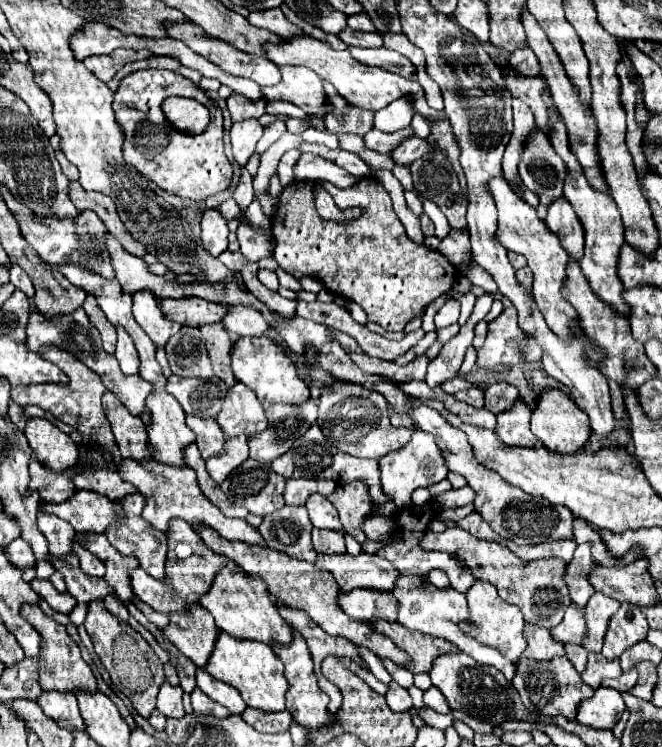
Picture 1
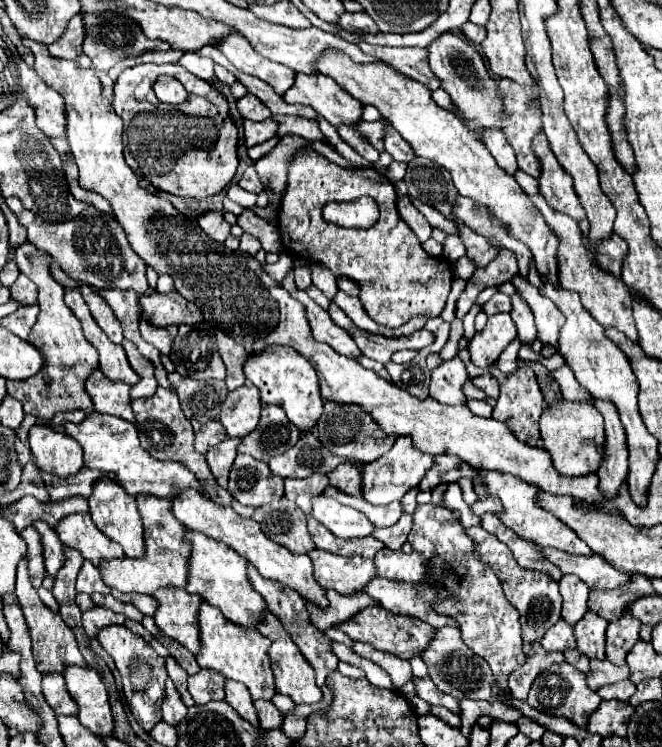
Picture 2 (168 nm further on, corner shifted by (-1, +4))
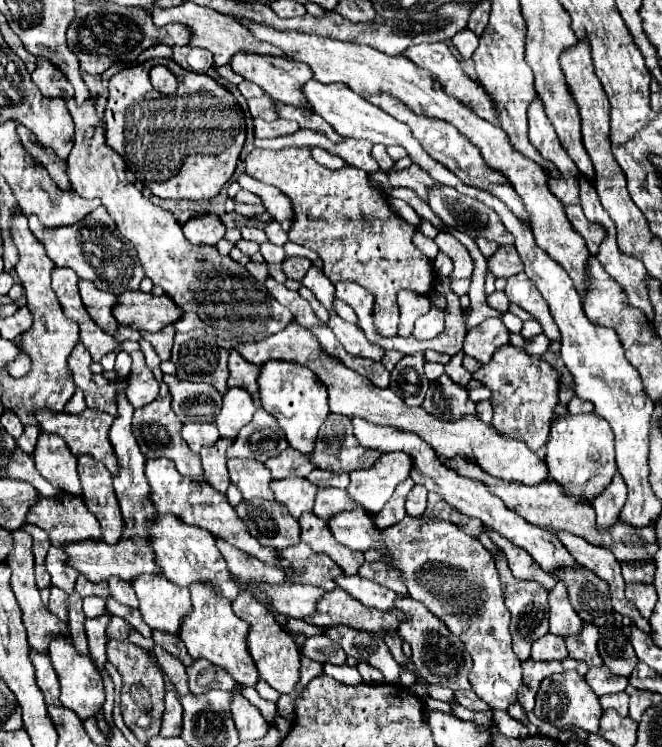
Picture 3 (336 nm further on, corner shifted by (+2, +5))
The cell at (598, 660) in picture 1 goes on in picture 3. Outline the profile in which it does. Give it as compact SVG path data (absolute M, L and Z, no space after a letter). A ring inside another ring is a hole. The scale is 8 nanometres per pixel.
M606 666L590 668L584 678L586 678L586 682L590 684L590 688L592 688L598 696L616 694L616 692L622 692L622 690L628 686L628 678L612 674L610 668L606 668Z

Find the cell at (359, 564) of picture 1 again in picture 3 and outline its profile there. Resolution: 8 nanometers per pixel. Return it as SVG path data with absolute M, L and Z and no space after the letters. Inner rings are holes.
M300 542L294 548L278 550L282 560L286 564L294 564L294 570L298 570L298 582L302 584L314 584L320 588L326 588L328 592L336 588L336 576L342 576L342 568L330 560L326 554L316 554L310 550L308 544Z

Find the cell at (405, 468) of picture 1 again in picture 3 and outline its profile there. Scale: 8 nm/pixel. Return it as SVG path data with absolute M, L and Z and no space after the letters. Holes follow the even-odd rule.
M388 452L388 454L382 454L372 468L350 472L350 486L346 490L366 512L376 514L390 500L390 496L394 494L396 486L410 476L410 468L412 466L414 466L414 462L412 462L412 458L406 452Z

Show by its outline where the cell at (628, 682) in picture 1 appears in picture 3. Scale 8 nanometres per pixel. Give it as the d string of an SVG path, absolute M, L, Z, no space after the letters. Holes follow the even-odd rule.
M626 692L602 696L602 698L600 698L600 704L602 704L602 708L614 708L614 710L618 710L622 716L628 716L628 694L626 694Z

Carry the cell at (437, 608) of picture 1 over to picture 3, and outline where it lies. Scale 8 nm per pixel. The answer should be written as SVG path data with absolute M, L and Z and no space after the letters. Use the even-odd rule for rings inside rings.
M358 574L356 576L338 576L336 584L342 590L346 590L352 598L362 602L364 606L376 608L376 610L392 610L394 602L398 598L396 592L382 588L380 584L374 584L372 580L364 580Z

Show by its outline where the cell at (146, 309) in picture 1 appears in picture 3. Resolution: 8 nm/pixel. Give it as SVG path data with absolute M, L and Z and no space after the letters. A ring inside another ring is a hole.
M169 324L157 333L143 332L142 338L152 344L160 360L170 360L170 350L172 350L172 340L174 340L176 329L173 324Z

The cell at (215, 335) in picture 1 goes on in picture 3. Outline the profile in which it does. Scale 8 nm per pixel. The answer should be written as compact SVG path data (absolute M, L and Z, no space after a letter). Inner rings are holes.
M230 350L230 360L228 360L228 368L230 368L230 378L228 378L228 388L244 388L250 394L258 392L258 368L246 360L242 360L242 356L236 350Z

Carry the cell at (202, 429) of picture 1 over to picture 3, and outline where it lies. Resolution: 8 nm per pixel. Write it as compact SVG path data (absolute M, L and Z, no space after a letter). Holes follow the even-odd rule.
M200 422L186 424L182 430L182 436L188 442L192 452L200 452L202 448L212 446L220 438L216 424L200 424Z

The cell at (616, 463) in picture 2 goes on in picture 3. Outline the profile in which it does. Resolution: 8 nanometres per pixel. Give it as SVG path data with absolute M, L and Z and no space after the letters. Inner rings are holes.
M616 472L608 488L594 498L592 506L596 510L598 528L612 528L614 520L620 516L622 504L626 502L626 490L628 488L626 488L626 482L622 480L622 474Z

